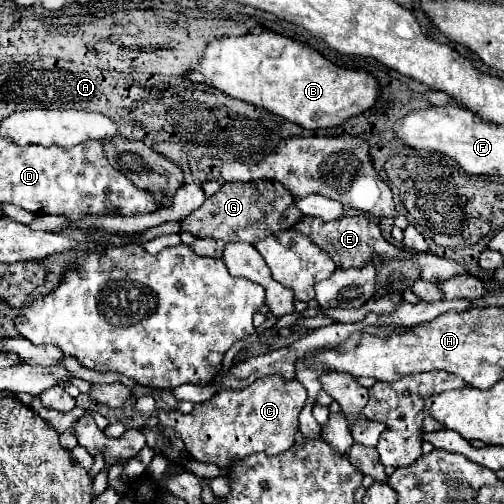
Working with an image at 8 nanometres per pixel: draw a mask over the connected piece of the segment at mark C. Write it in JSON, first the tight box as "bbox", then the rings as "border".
{"bbox":[136,375,306,467],"border":[[[268,375],[268,377],[256,379],[246,389],[218,391],[212,399],[194,405],[194,409],[188,415],[184,415],[180,411],[170,411],[170,413],[158,411],[154,407],[154,399],[150,395],[140,397],[136,401],[136,411],[142,415],[158,413],[160,427],[174,427],[182,435],[182,439],[186,443],[186,451],[192,459],[202,461],[202,463],[214,463],[218,467],[228,467],[232,461],[242,459],[242,457],[252,455],[252,453],[258,453],[258,451],[268,453],[268,455],[278,455],[278,453],[288,451],[294,445],[294,431],[298,425],[298,413],[302,411],[304,403],[306,403],[306,389],[302,387],[302,383],[288,381],[288,379],[278,377],[278,375]]]}

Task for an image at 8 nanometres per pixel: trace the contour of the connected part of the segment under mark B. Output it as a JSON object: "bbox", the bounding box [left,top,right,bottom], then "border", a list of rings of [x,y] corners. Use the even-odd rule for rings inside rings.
{"bbox":[196,31,380,129],"border":[[[274,31],[212,41],[196,71],[210,77],[210,85],[216,89],[250,101],[304,129],[342,125],[346,119],[372,109],[380,99],[380,85],[366,69],[338,67],[316,49]]]}

